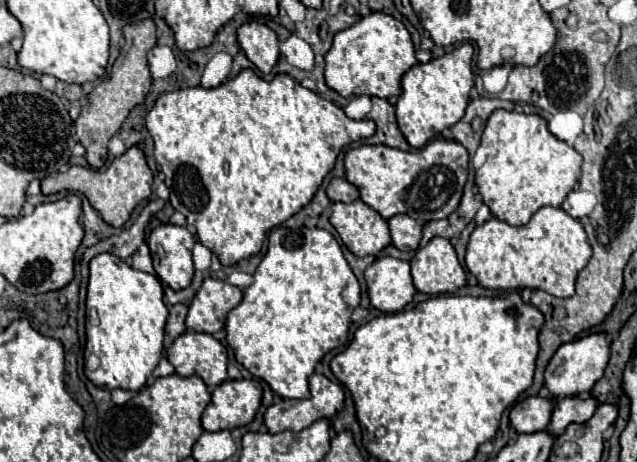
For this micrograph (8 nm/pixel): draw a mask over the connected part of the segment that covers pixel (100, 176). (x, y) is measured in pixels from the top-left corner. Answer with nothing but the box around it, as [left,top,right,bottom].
[41,147,153,227]

